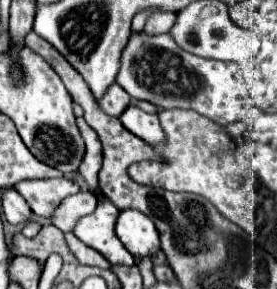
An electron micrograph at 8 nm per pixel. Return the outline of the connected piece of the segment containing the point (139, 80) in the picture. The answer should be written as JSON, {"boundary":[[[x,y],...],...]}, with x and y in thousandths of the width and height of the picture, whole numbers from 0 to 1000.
{"boundary":[[[477,111],[455,166],[433,201],[433,249],[419,284],[484,339],[563,360],[570,374],[657,374],[700,381],[780,429],[830,429],[888,408],[903,325],[866,318],[874,360],[859,388],[859,360],[845,367],[845,311],[852,311],[852,256],[866,249],[845,215],[780,215],[751,201],[700,194],[657,173],[614,111],[542,125],[527,111]]]}

